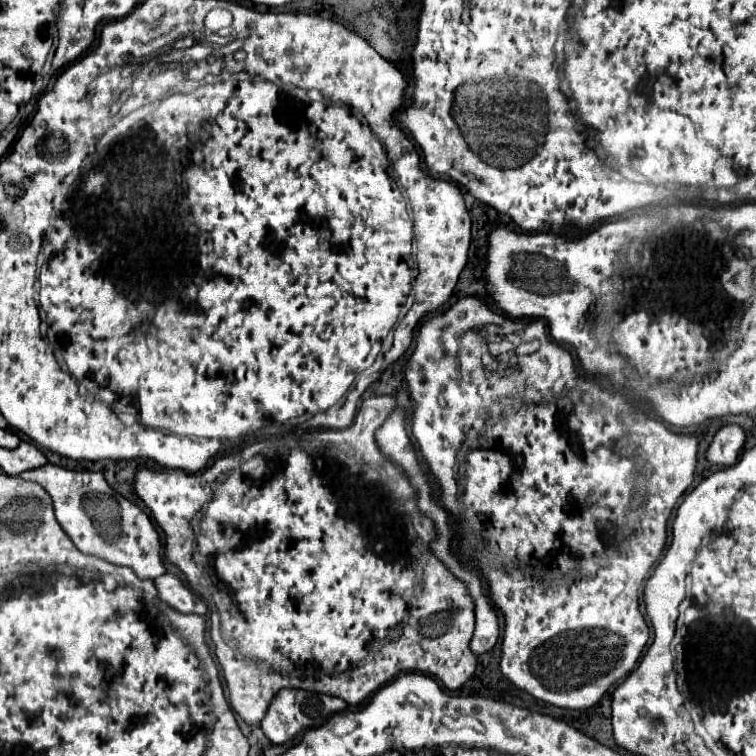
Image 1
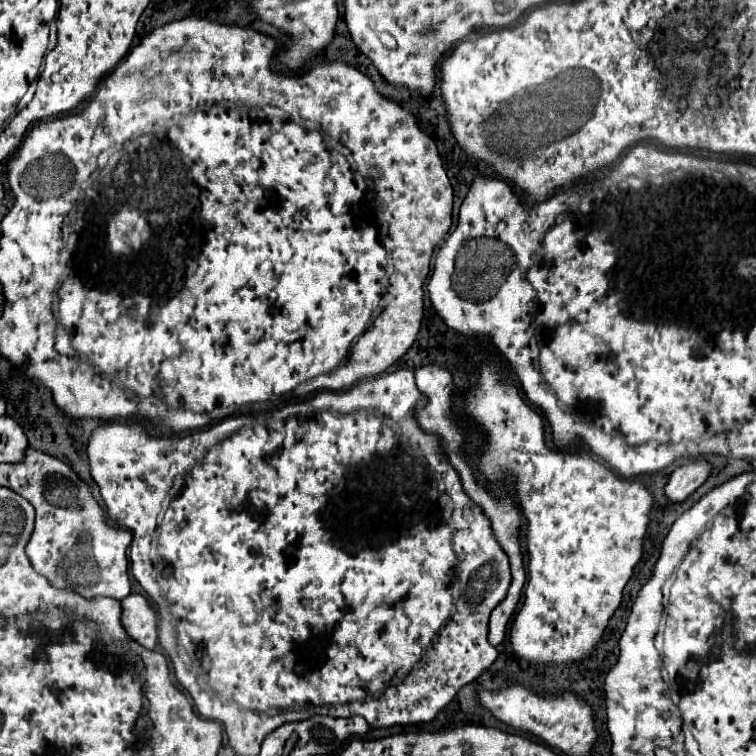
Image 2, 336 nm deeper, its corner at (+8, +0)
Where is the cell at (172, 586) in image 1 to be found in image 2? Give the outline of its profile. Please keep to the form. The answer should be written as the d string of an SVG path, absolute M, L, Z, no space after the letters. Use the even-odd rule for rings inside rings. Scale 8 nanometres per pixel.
M130 594L120 600L120 606L126 634L140 646L154 650L158 644L158 618L150 602L142 594Z

